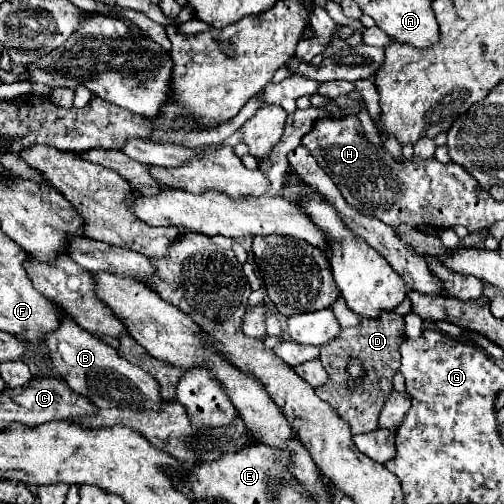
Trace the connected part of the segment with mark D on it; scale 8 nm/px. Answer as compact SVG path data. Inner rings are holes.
M382 313L378 319L362 319L358 327L342 329L338 339L320 347L320 361L328 373L328 381L314 391L322 401L332 405L332 409L338 413L340 419L344 419L350 425L352 435L370 433L378 429L378 413L384 407L384 401L392 389L392 377L400 367L398 347L402 341L400 337L402 333L404 333L404 319L396 313ZM350 357L360 359L364 369L364 377L352 387L348 387L348 371L346 371L348 367L346 363Z

